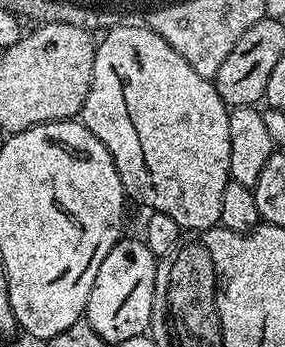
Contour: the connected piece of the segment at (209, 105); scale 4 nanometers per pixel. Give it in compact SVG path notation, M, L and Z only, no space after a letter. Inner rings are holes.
M121 24L110 28L106 37L96 42L91 91L87 91L79 120L103 147L107 147L107 141L121 141L121 137L129 135L141 141L139 131L143 131L151 171L151 183L145 183L149 189L145 189L144 208L171 215L185 231L212 229L221 220L219 207L223 207L223 191L231 179L230 106L219 95L216 84L199 75L183 55L139 55L135 31ZM159 59L181 61L181 65L161 67L175 71L141 71L141 63L149 63L145 69L159 69L157 65L163 63Z

